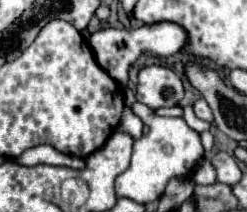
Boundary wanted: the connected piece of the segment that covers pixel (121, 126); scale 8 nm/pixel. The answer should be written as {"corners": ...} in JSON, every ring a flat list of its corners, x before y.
{"corners":[[124,107,124,111,122,111,122,119,120,119,120,123,118,123,118,131,122,131,122,133,130,134,134,139,138,139,140,135,142,135,142,121,138,119,138,115,134,115,132,113,132,109,130,107]]}

